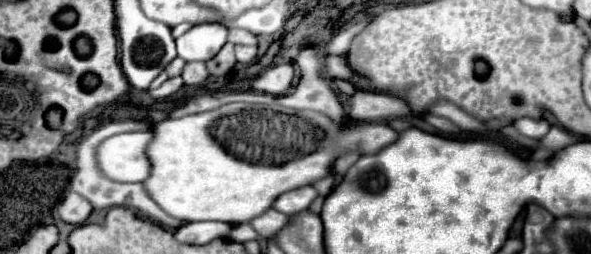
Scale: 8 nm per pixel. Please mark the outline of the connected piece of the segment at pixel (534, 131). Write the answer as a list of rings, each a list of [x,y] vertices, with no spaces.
[[[521,118],[514,122],[515,128],[525,136],[534,139],[543,138],[549,129],[549,124],[545,119],[534,120],[531,118]]]

